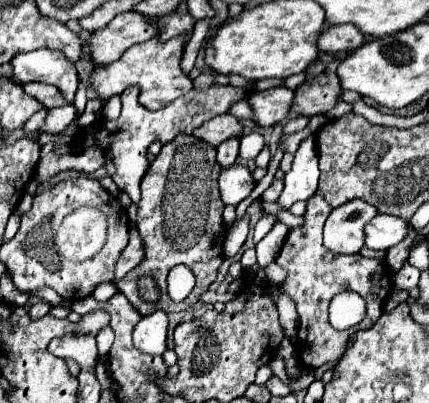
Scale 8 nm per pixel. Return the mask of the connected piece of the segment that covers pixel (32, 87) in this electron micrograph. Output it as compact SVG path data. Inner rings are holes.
M28 82L28 84L22 84L24 92L34 96L38 102L42 102L46 108L56 108L56 106L64 106L66 100L62 98L62 94L50 86L50 84L42 84L42 82Z

